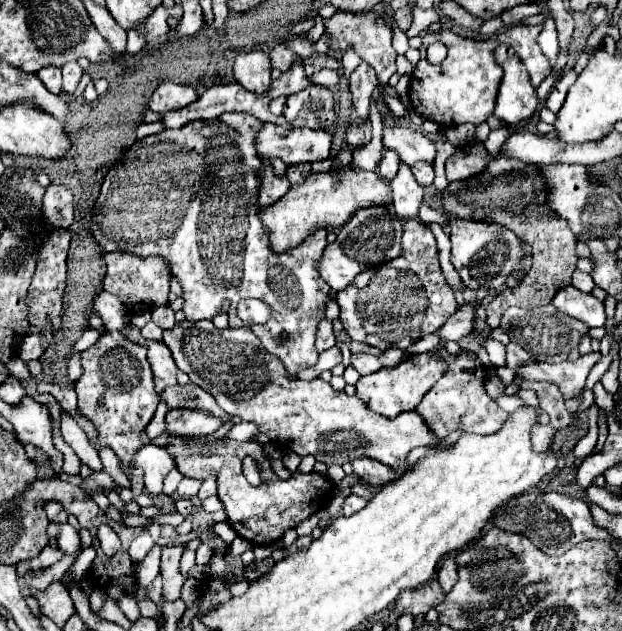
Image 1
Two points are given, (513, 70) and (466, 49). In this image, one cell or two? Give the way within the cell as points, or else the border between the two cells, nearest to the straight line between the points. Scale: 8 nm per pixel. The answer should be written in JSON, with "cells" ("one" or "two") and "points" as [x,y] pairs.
{"cells":"two","points":[[493,115],[499,87],[503,78],[503,69],[495,61],[493,49],[496,49],[497,45],[503,41]]}

